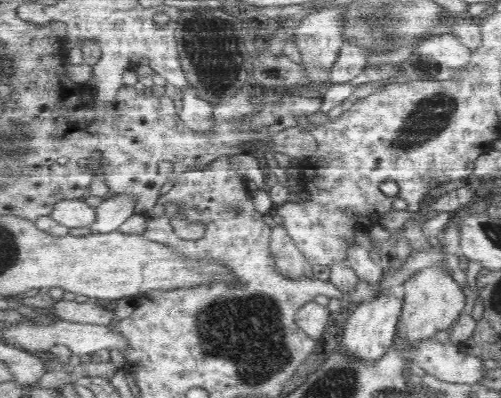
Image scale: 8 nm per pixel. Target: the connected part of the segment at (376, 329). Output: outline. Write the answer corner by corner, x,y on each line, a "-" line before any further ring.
377,294
372,301
358,304
352,315
346,320
342,336
342,353
356,357
365,363
380,361
392,347
394,336
397,335
397,323
402,313
403,298
396,294

